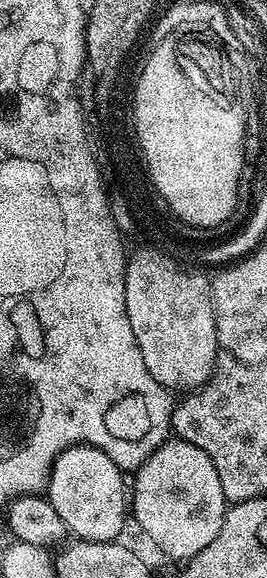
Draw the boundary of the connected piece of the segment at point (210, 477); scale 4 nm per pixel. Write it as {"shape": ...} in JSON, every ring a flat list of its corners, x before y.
{"shape":[[169,440,135,471,136,483,130,486,130,514,136,517,140,530,168,558,193,558,222,528,226,499,218,468,194,444,183,440]]}

